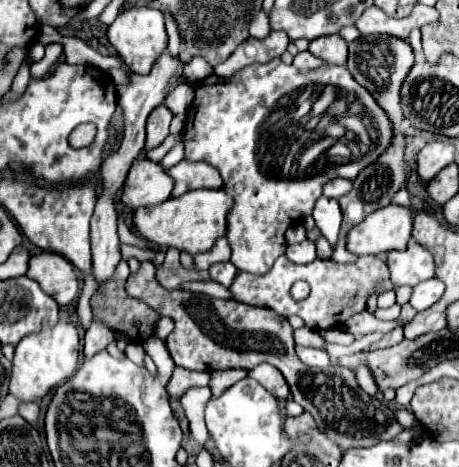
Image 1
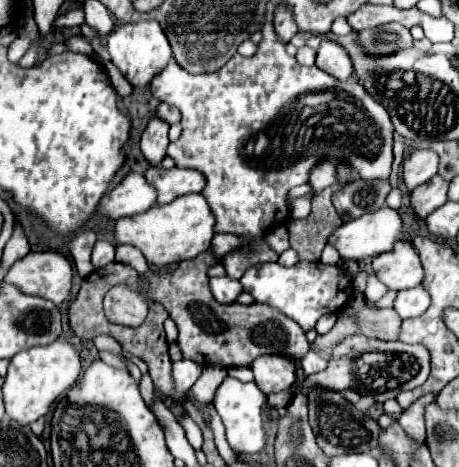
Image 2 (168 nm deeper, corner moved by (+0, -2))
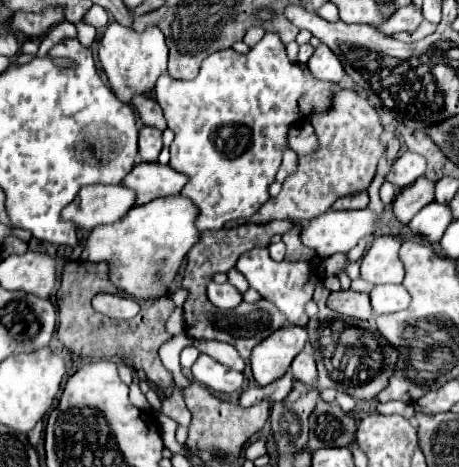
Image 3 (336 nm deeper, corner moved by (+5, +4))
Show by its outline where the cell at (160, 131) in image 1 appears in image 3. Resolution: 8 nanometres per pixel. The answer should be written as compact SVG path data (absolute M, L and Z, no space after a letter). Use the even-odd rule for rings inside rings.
M143 127L139 131L139 155L147 163L155 163L159 157L159 151L163 147L161 141L161 129L155 127Z

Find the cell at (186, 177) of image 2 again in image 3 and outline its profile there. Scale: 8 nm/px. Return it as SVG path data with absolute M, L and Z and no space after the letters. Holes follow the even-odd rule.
M139 163L121 181L121 185L137 193L135 205L143 205L159 197L177 195L185 183L187 177L183 173L177 173L169 165L161 163Z

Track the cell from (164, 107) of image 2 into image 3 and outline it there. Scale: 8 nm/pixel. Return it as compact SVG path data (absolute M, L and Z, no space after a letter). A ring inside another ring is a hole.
M135 97L133 99L133 107L137 109L143 125L151 125L151 127L157 127L157 129L165 129L167 127L165 117L161 113L161 107L151 97Z

